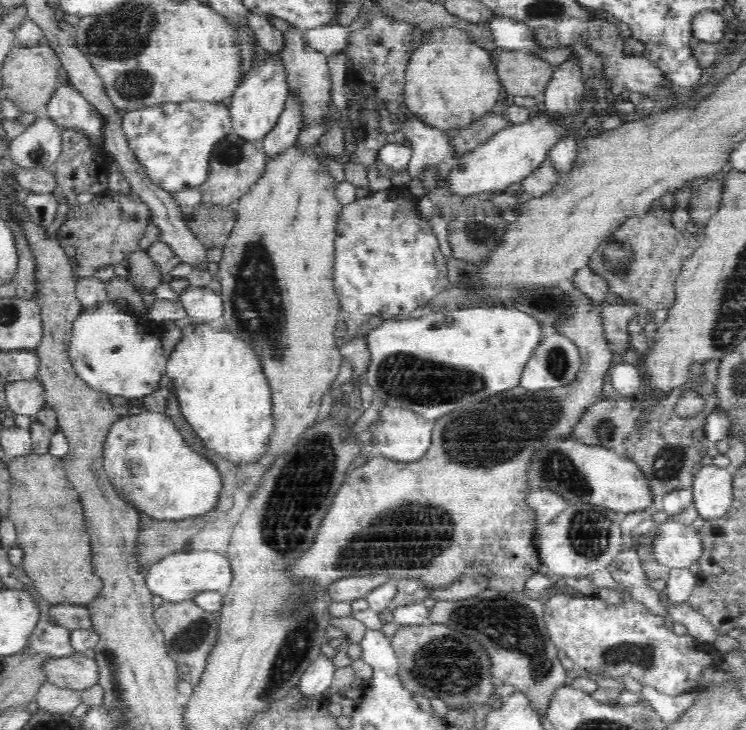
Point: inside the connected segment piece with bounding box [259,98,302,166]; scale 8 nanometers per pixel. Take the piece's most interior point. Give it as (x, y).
(283, 136)

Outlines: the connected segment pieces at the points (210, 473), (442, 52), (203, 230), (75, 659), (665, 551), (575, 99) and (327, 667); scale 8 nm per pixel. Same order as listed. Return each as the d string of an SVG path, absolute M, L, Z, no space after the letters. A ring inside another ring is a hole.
M145 410L140 414L120 416L105 436L103 469L114 490L134 510L159 521L184 522L186 519L200 518L218 510L224 480L216 466L188 446L170 416L164 412Z
M435 25L423 29L418 44L411 50L403 76L403 95L408 110L426 124L436 128L456 128L476 120L492 110L498 101L501 77L498 76L496 61L492 61L489 49L477 44L476 36L464 25Z
M200 205L187 223L201 243L207 248L217 248L237 223L235 208Z
M84 653L72 656L54 657L48 662L47 680L60 688L80 690L99 682L101 665L94 658L88 658Z
M668 518L661 524L656 535L652 544L656 558L669 569L688 569L698 564L703 555L701 536L692 525L684 525Z
M571 52L568 60L559 63L554 69L553 77L543 93L544 104L553 112L566 112L579 104L579 97L584 93L580 60Z
M321 654L305 671L299 680L297 689L304 698L318 699L332 684L337 667L330 659Z

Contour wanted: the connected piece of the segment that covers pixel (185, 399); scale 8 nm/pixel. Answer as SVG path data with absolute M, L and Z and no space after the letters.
M200 324L198 328L186 331L184 337L175 346L173 353L167 360L165 373L167 373L167 375L175 382L179 408L181 409L183 416L190 423L192 429L194 429L194 432L198 435L198 438L202 440L204 446L206 446L208 450L216 452L220 458L224 458L224 460L228 460L237 466L253 465L262 460L262 458L268 454L274 440L274 432L278 430L278 424L273 413L274 409L271 388L267 383L267 378L262 372L258 358L250 352L250 347L246 348L246 346L244 346L242 340L232 336L230 332L226 332L221 325Z

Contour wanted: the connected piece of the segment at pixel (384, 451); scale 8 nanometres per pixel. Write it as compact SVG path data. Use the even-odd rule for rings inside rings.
M386 405L373 424L373 444L376 454L392 460L414 462L422 458L430 448L435 422L426 420L421 414Z

